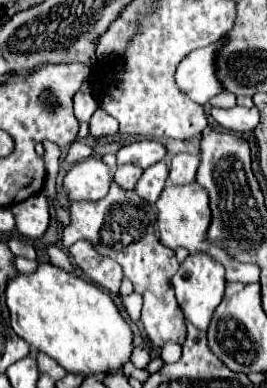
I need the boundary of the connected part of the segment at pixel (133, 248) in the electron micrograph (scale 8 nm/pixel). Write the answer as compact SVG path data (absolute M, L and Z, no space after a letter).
M112 184L104 200L76 202L70 206L70 214L72 218L70 224L64 228L62 244L70 248L78 240L88 240L98 252L114 258L122 266L124 276L134 284L134 290L144 298L140 320L150 340L156 346L164 346L166 342L184 344L186 320L184 316L180 316L180 308L176 304L172 288L172 276L178 272L180 264L174 250L162 246L156 238L156 210L148 202L140 200L134 190L124 192L122 188L116 188L116 184Z

